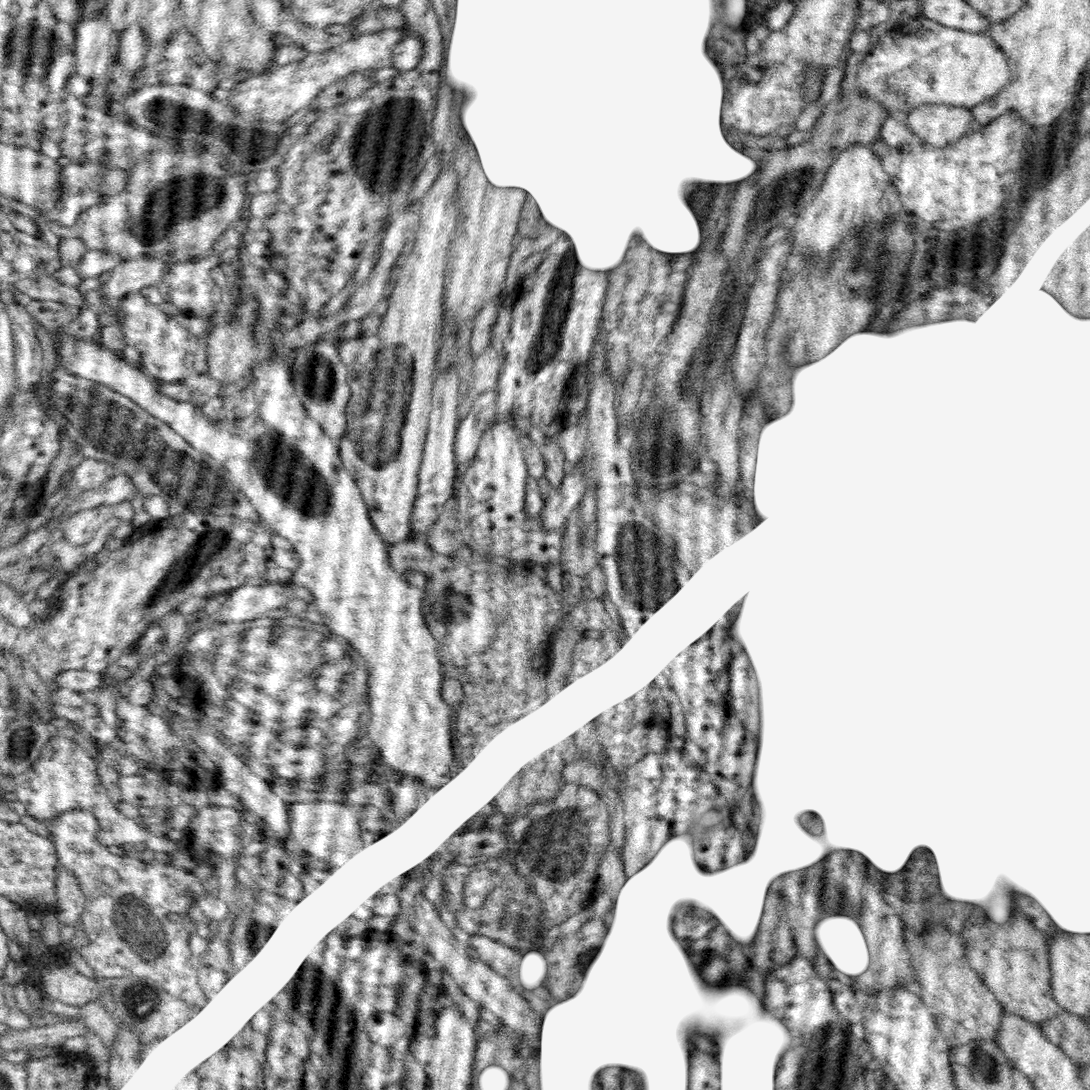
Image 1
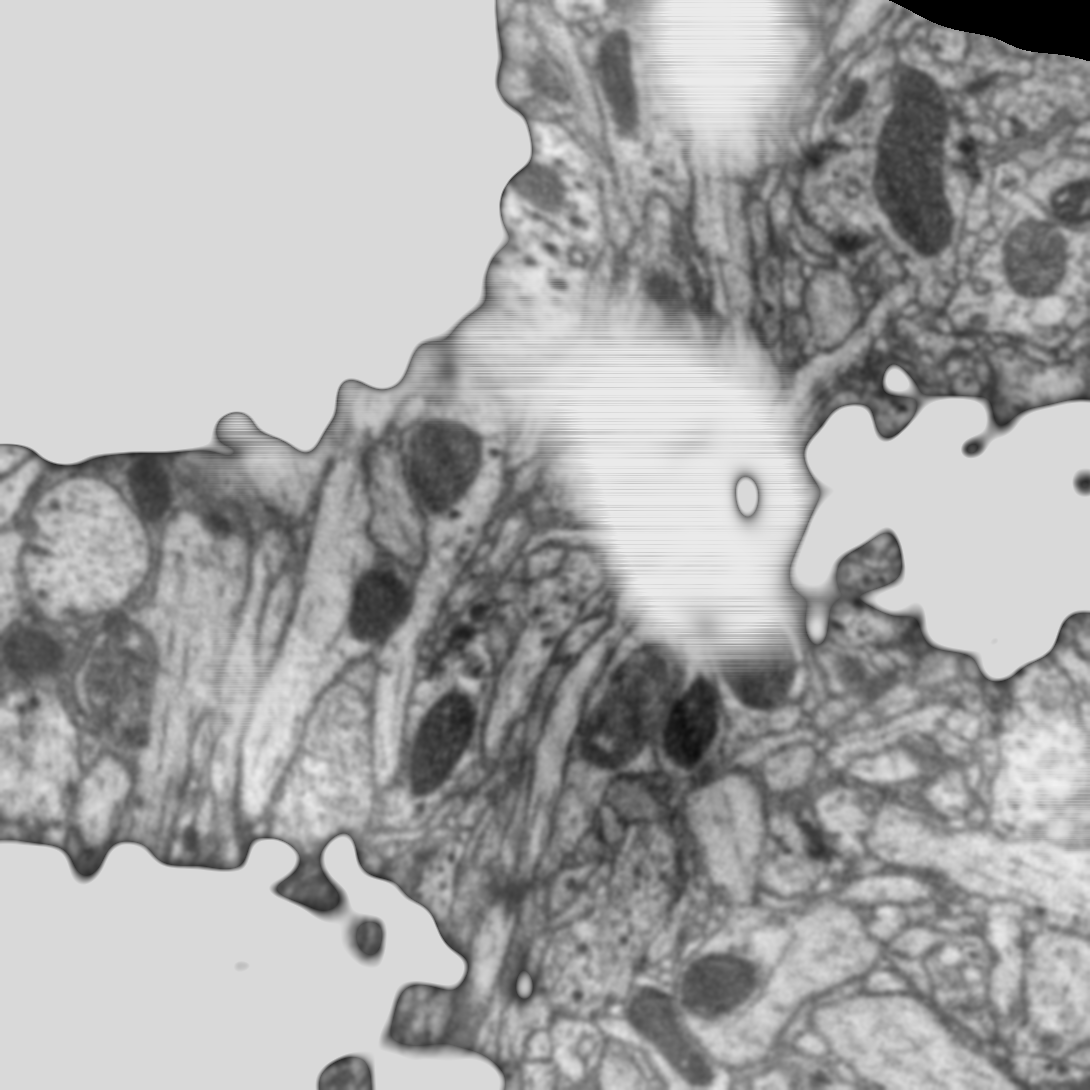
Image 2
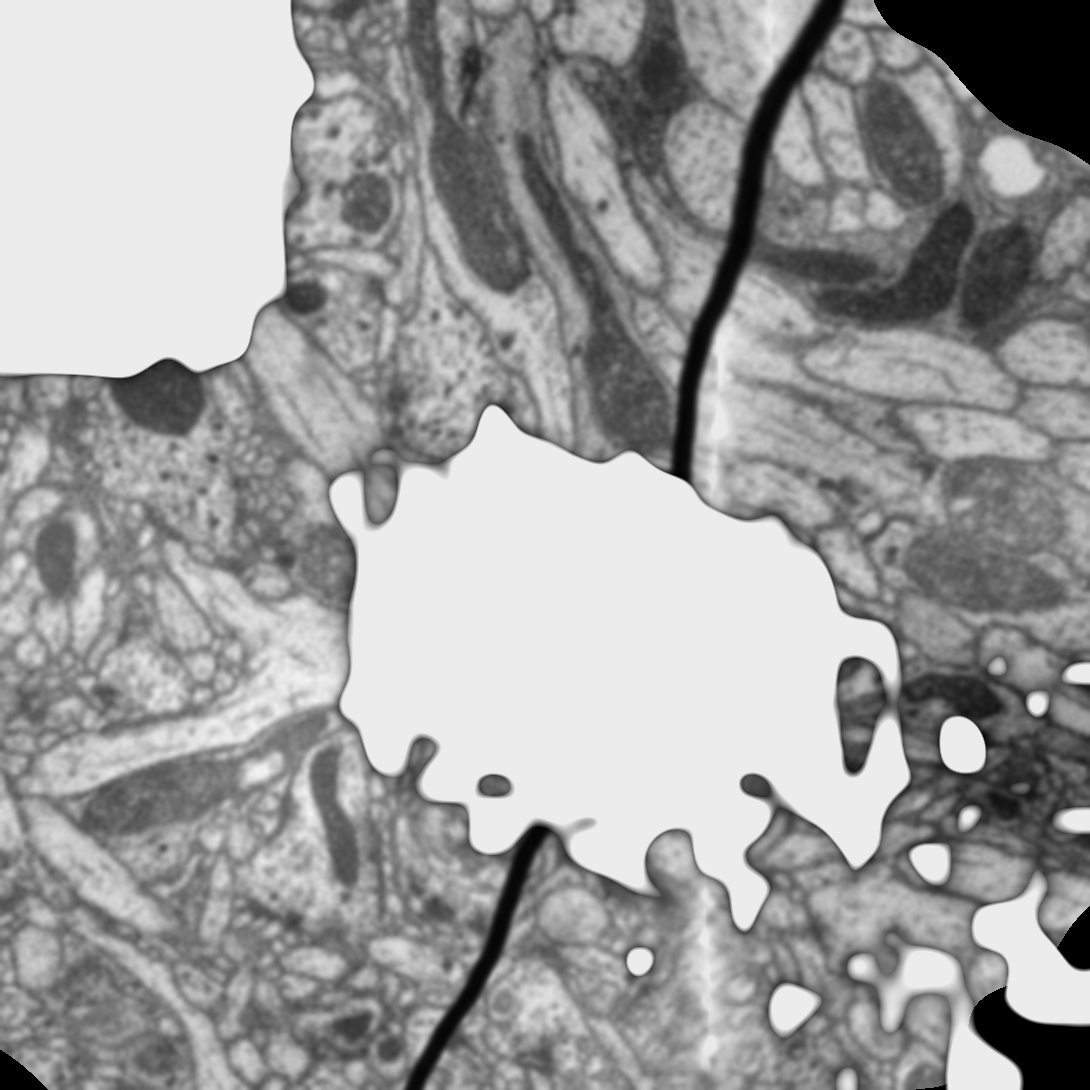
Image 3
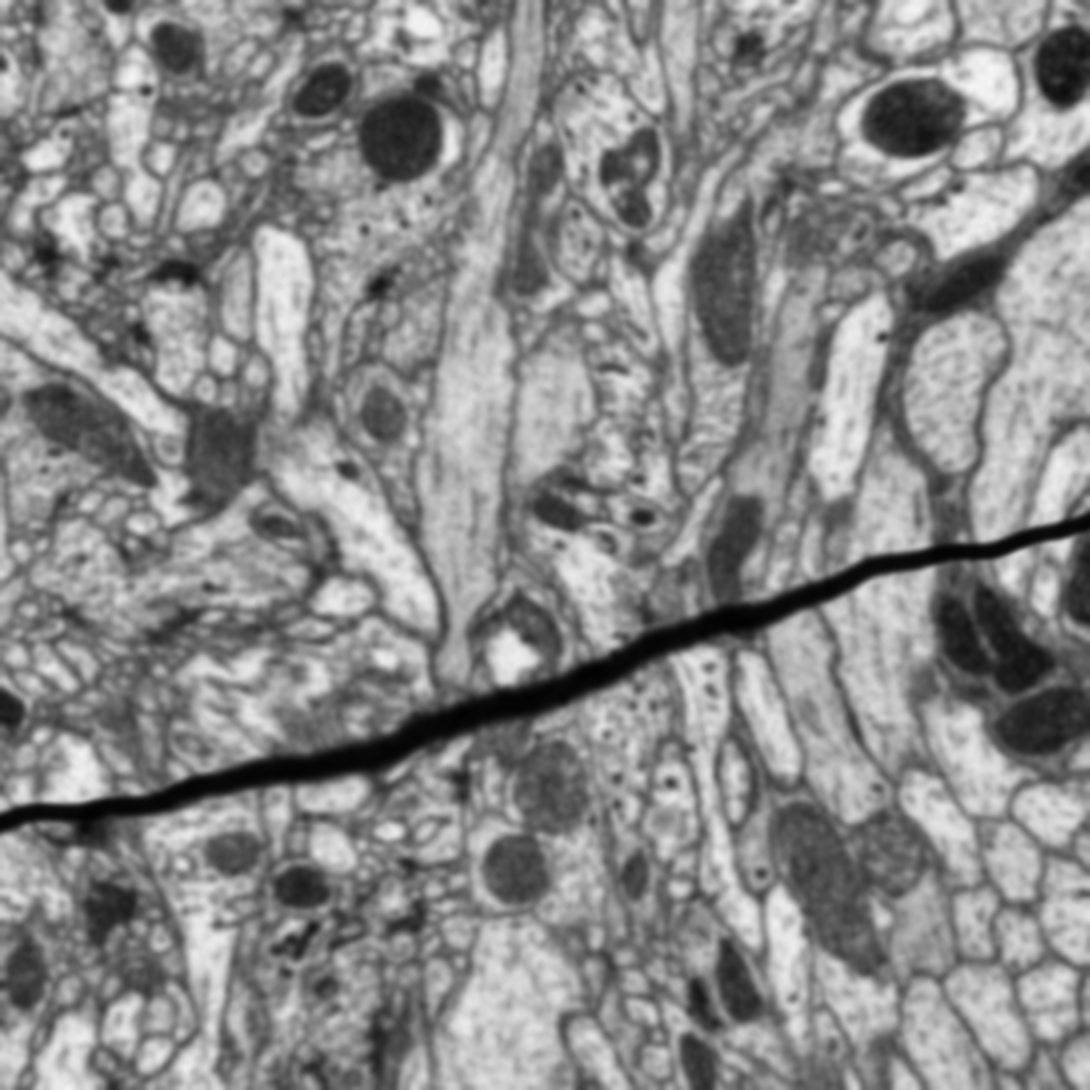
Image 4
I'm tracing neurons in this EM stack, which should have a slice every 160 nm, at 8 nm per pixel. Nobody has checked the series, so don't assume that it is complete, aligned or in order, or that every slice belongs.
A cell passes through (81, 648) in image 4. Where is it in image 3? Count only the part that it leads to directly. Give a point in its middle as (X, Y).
(403, 956)

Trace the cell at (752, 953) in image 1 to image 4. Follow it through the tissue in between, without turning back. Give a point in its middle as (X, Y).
(753, 846)

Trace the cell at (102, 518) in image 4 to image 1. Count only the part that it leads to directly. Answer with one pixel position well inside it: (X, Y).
(81, 529)

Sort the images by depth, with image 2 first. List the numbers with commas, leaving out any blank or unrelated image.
2, 1, 3, 4

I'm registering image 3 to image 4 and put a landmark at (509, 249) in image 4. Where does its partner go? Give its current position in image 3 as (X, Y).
(310, 371)

